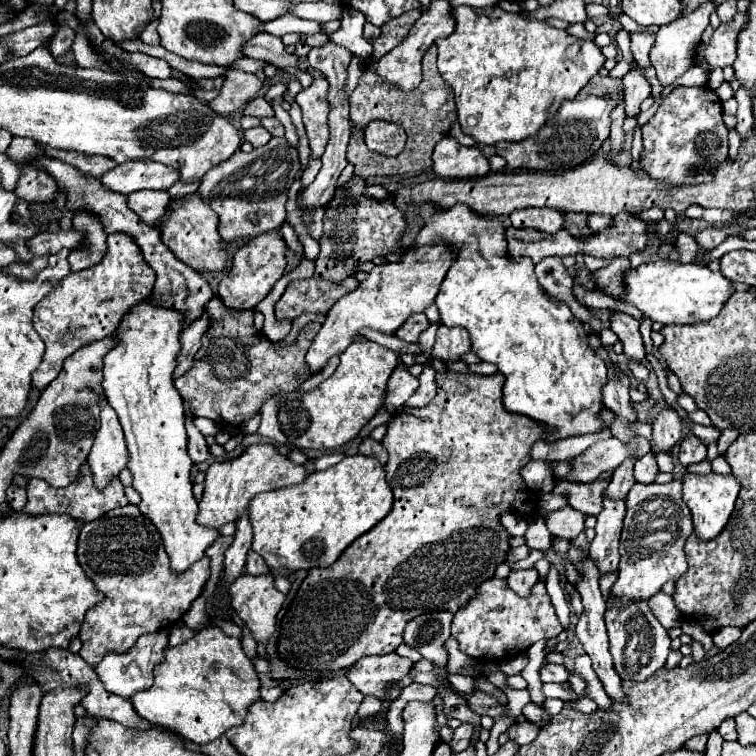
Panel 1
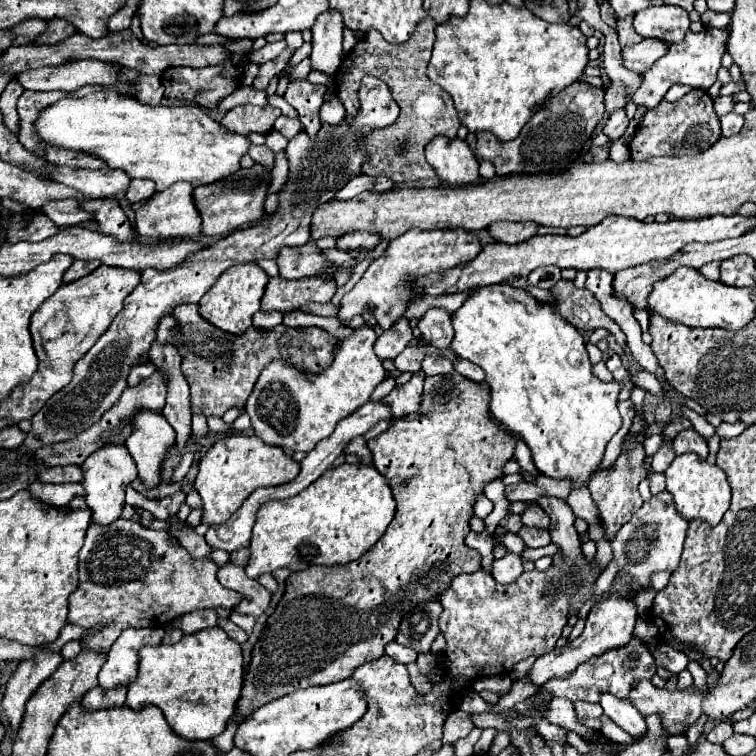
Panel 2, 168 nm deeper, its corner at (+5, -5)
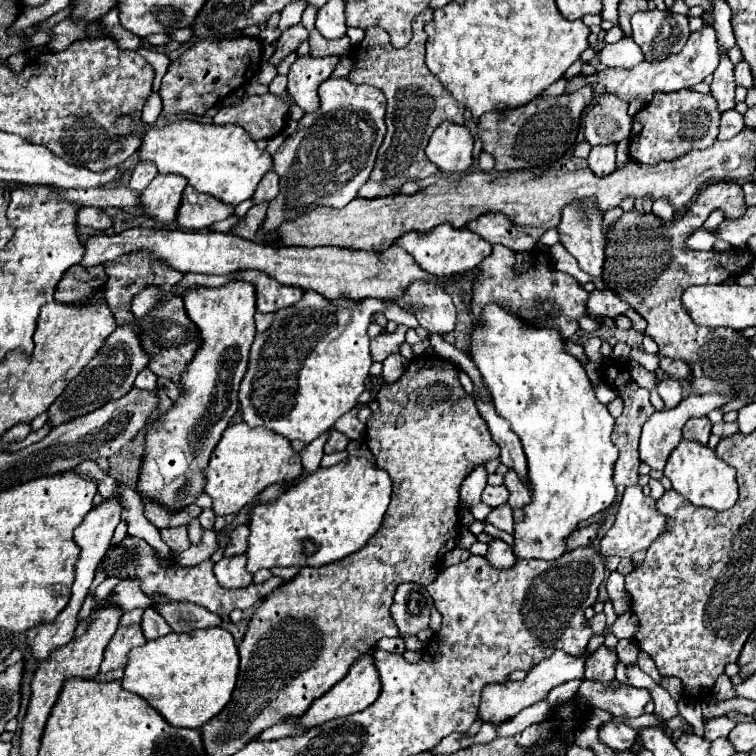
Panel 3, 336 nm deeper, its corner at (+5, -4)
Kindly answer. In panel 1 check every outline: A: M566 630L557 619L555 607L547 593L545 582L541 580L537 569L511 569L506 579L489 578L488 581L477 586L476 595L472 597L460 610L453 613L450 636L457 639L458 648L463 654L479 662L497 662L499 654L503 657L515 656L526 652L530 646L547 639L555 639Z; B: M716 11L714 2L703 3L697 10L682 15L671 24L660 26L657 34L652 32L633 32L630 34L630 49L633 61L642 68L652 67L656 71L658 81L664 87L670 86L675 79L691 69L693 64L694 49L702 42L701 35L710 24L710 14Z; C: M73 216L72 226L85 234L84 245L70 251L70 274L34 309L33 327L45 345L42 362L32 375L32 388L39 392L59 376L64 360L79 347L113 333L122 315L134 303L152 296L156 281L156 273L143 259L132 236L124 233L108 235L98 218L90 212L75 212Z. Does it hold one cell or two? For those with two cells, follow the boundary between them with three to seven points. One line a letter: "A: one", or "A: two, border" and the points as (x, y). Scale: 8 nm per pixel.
A: two, border (506, 578), (506, 583), (522, 596), (530, 591), (539, 578)
B: two, border (654, 34), (654, 41), (648, 51), (650, 66)
C: two, border (108, 235), (105, 241), (106, 249), (95, 265), (78, 271), (71, 271)

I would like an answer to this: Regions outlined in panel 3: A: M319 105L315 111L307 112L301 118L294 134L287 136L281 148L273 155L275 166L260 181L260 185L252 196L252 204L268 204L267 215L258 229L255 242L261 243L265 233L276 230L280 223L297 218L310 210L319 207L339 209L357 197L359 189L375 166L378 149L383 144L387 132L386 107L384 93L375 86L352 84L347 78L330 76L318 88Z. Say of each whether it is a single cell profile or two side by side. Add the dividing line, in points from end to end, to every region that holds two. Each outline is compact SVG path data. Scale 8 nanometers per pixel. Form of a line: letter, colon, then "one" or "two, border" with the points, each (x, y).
A: two, border (273, 169), (278, 177), (278, 193), (267, 203)

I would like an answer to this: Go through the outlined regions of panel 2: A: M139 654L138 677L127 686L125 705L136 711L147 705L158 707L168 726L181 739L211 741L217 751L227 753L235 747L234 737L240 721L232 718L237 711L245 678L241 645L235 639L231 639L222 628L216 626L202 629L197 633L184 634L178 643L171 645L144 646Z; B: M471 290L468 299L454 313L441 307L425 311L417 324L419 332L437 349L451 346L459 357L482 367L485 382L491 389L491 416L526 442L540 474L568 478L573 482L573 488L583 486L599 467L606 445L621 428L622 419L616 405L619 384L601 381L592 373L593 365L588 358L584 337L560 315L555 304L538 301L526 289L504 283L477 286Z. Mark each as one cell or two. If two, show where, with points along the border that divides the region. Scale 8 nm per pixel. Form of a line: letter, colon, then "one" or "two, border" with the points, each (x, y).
A: two, border (231, 718), (225, 724), (223, 731), (212, 741)
B: two, border (450, 313), (449, 316), (454, 333), (451, 345)

